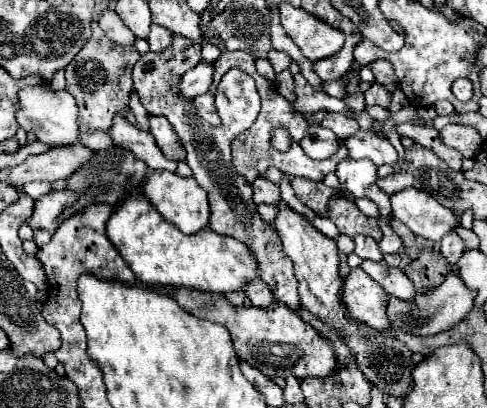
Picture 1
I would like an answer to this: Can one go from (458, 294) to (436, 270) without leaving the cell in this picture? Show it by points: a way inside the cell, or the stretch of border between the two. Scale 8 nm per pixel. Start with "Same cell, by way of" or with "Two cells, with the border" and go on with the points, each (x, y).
Two cells, with the border (416, 293), (423, 293), (425, 290), (435, 289), (436, 287), (439, 287), (446, 280), (447, 274), (451, 273), (459, 275)

